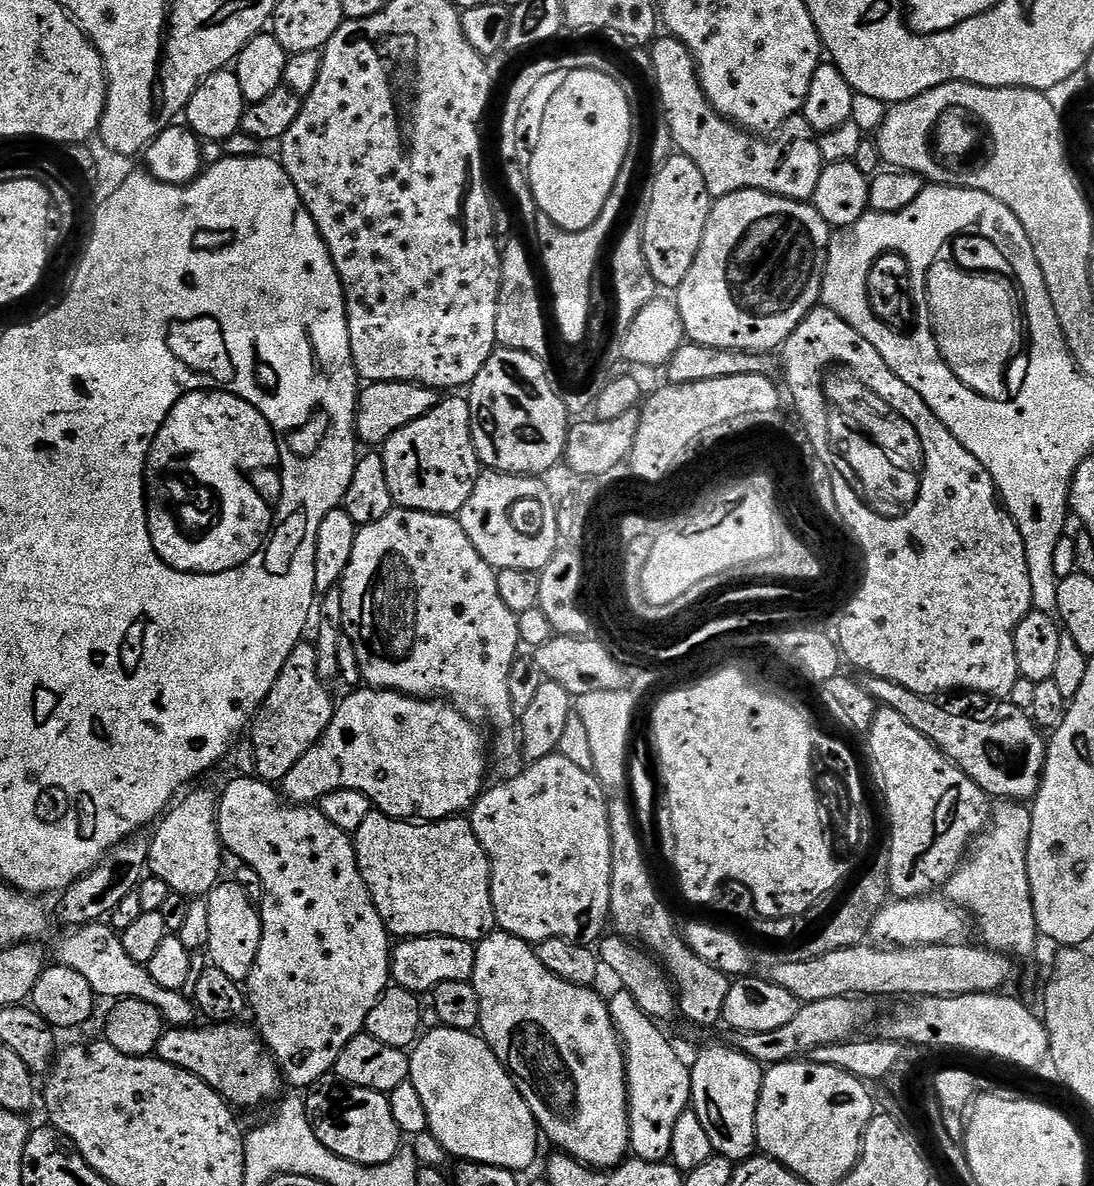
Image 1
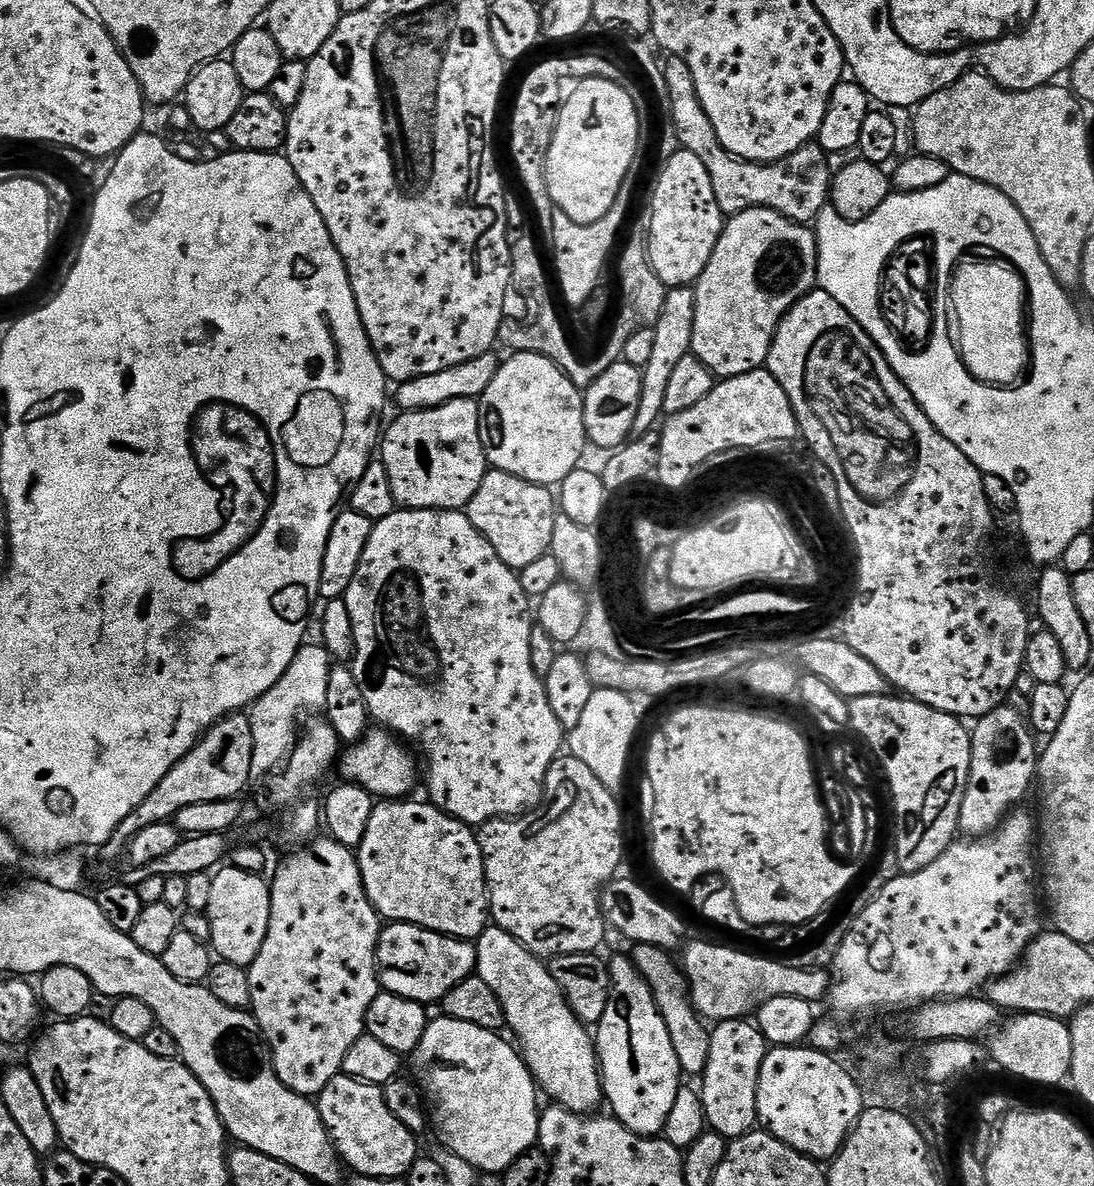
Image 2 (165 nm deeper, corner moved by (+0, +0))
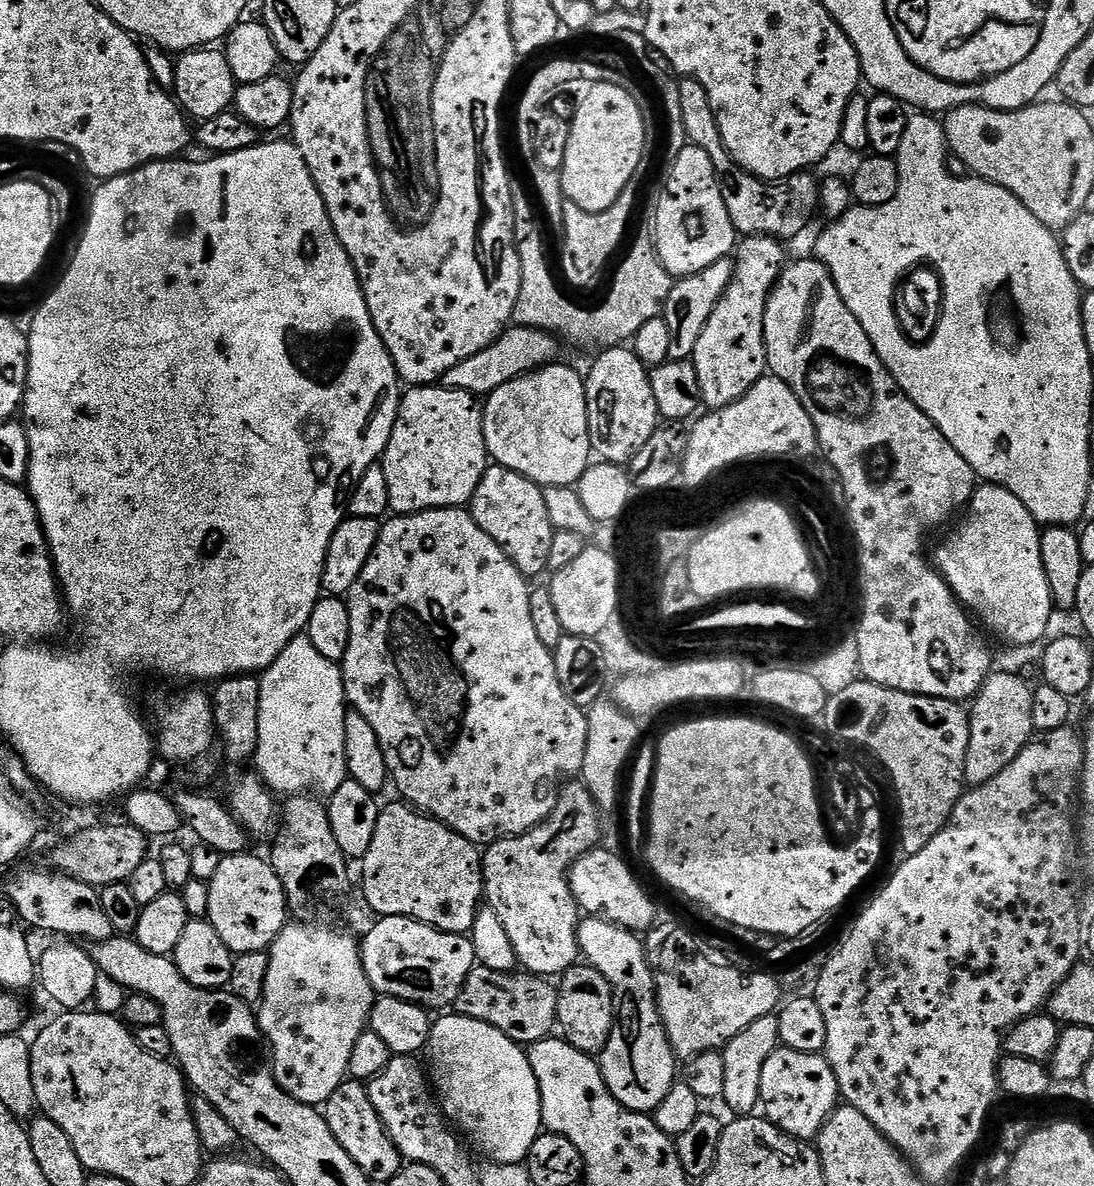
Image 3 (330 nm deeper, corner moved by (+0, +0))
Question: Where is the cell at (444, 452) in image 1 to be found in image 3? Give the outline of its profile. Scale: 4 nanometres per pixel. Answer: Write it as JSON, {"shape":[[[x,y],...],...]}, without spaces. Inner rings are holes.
{"shape":[[[443,386],[409,387],[400,397],[400,409],[382,463],[386,486],[390,490],[388,506],[393,513],[410,516],[414,512],[426,512],[429,508],[459,508],[467,505],[490,466],[481,401],[469,392]]]}

